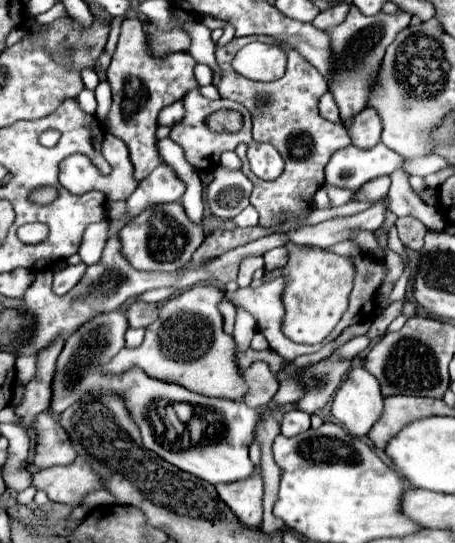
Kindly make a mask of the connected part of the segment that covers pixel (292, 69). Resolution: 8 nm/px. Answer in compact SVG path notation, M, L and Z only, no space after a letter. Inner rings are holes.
M255 36L233 38L229 44L217 46L215 58L221 70L221 80L217 84L217 90L223 98L243 104L253 114L251 116L253 118L253 140L273 144L285 160L283 174L273 182L265 182L257 176L247 176L253 182L251 206L255 206L255 210L259 212L259 226L269 228L269 226L275 226L273 218L279 212L301 212L301 210L313 208L313 196L325 182L323 178L325 164L329 162L333 152L347 148L351 144L351 138L347 136L347 130L341 124L333 124L321 118L317 104L319 104L319 98L329 90L329 84L295 50L285 52L287 54L285 76L279 80L273 80L273 84L257 84L245 76L239 76L231 68L231 60L237 54L237 50L249 44L251 40L259 40L259 38ZM257 94L267 94L273 100L267 106L255 106L253 96Z

